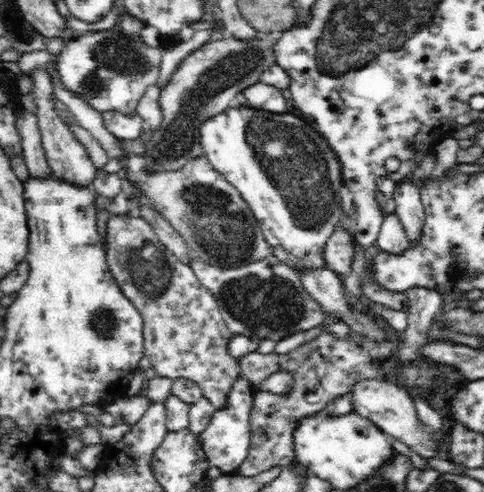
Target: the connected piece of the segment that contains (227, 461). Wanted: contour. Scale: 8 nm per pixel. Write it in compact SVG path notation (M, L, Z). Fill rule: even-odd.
M238 376L232 385L230 395L227 406L224 406L224 409L216 409L205 429L199 434L201 449L205 452L205 458L213 474L238 473L239 466L248 454L251 437L249 419L253 405L249 382Z

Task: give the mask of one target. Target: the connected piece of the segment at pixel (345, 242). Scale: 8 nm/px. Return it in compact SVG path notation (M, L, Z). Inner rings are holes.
M336 230L324 245L324 258L328 269L335 274L342 274L345 277L351 273L351 264L354 254L354 242L341 230Z

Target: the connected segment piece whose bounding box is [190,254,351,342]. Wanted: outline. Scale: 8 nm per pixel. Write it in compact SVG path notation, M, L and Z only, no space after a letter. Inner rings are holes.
M274 254L237 268L217 268L199 258L192 259L190 266L198 281L212 292L212 294L215 294L222 318L227 324L228 330L233 335L243 334L244 336L259 338L259 340L269 338L278 342L279 340L288 338L288 336L292 336L292 334L298 331L320 327L322 332L328 331L334 333L338 339L349 337L350 327L344 321L332 321L330 316L327 316L326 311L321 307L321 304L316 302L304 288L297 270L282 263Z

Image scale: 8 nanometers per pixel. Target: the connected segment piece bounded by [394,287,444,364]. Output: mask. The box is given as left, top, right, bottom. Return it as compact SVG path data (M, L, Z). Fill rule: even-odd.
M412 287L405 290L408 296L407 328L401 334L399 349L394 354L401 364L420 360L422 344L430 341L428 331L432 330L434 315L444 302L437 290Z

